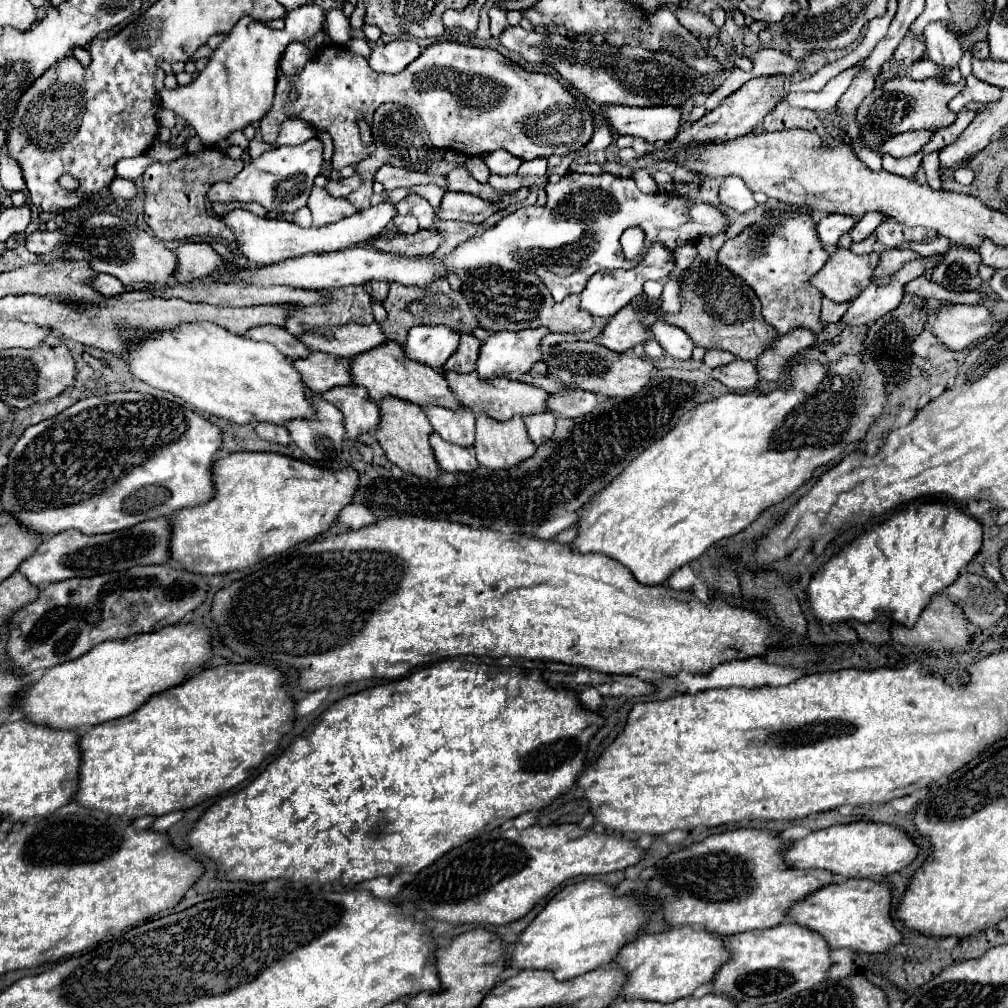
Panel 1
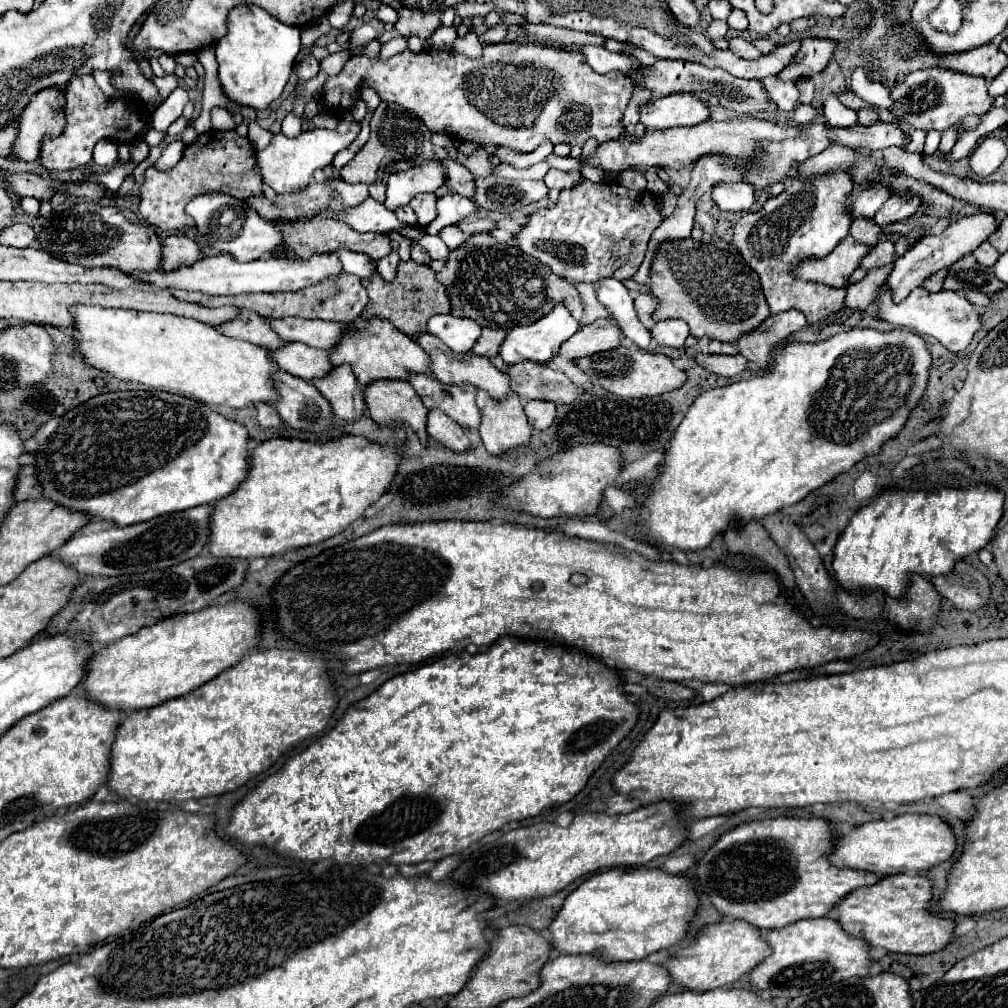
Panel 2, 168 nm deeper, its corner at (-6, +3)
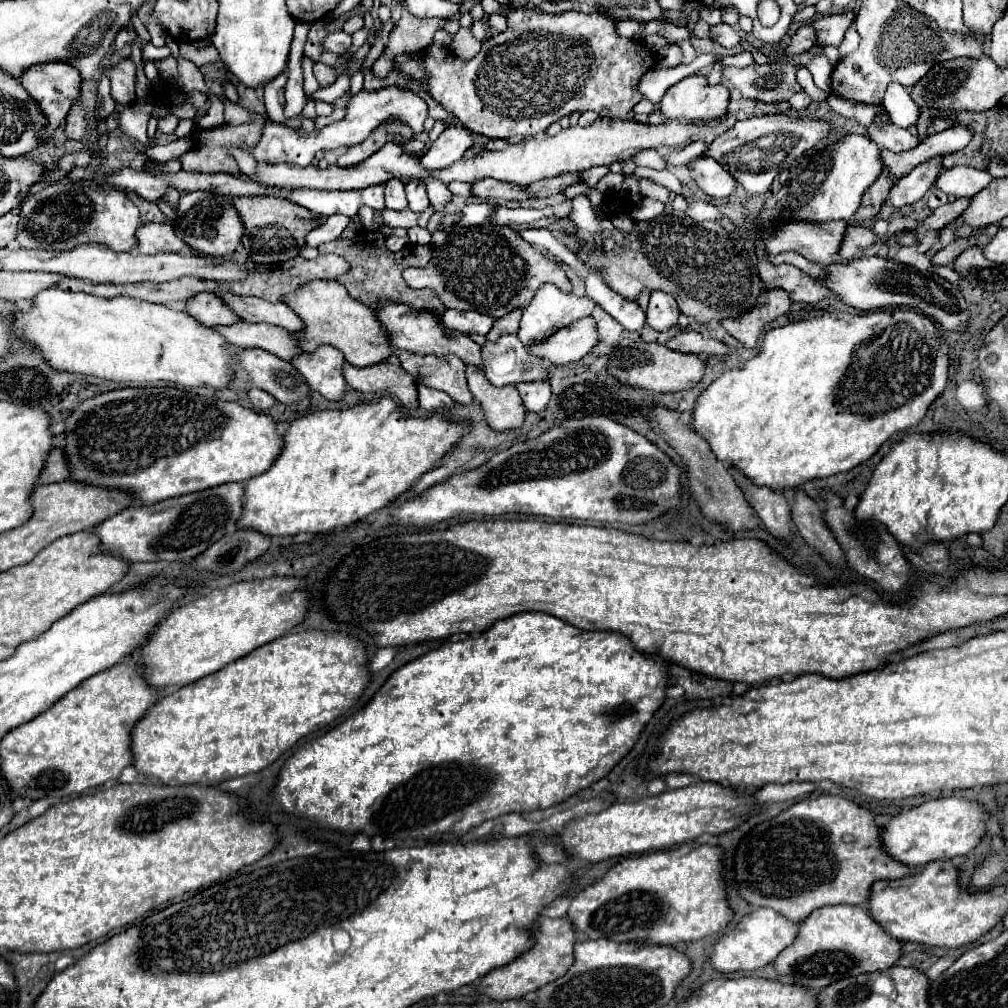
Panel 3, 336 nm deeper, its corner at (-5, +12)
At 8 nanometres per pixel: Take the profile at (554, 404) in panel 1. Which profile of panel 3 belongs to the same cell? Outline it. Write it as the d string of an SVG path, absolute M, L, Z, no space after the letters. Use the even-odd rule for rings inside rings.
M505 334L497 342L487 342L481 348L485 376L495 386L539 382L549 378L549 370L543 370L541 358L533 356L515 334Z

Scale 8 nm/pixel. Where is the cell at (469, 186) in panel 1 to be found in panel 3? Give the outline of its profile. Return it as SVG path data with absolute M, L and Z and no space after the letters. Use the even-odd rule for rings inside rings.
M565 174L565 176L557 176L553 180L539 180L537 184L529 184L525 188L529 188L529 192L533 192L533 198L547 198L551 194L559 194L565 186L577 184L577 182L579 182L577 174Z

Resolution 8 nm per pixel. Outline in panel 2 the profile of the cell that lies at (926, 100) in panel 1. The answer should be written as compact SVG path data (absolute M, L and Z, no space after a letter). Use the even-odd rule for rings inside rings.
M942 67L914 71L906 75L894 89L890 89L890 95L894 97L892 113L900 121L906 121L908 125L924 131L946 131L948 127L962 121L966 115L984 115L994 105L994 97L988 95L988 85L984 77L974 77Z

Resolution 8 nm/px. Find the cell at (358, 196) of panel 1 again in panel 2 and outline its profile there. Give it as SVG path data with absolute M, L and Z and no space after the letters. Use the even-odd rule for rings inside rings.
M380 103L378 109L374 111L372 119L370 119L370 139L368 143L356 153L356 157L342 167L340 177L346 183L374 183L378 179L382 179L384 175L384 167L390 161L398 161L408 159L412 165L420 165L428 159L434 159L434 151L432 151L432 143L430 143L430 135L432 131L408 109L402 109L400 105L392 105L392 103Z

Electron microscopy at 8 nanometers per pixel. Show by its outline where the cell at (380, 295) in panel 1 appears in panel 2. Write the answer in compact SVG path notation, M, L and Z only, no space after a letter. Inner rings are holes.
M396 251L388 253L386 257L382 257L378 263L376 263L376 271L386 279L386 281L392 281L396 277L396 265L398 265L400 257Z

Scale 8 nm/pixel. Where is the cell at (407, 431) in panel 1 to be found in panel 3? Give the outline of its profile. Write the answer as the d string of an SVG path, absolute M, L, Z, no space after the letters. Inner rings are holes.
M391 356L385 362L379 362L375 366L367 368L355 368L351 364L345 364L343 376L347 384L359 392L365 394L383 394L387 392L391 398L399 400L405 408L417 408L417 384L413 376L409 376L397 356Z

